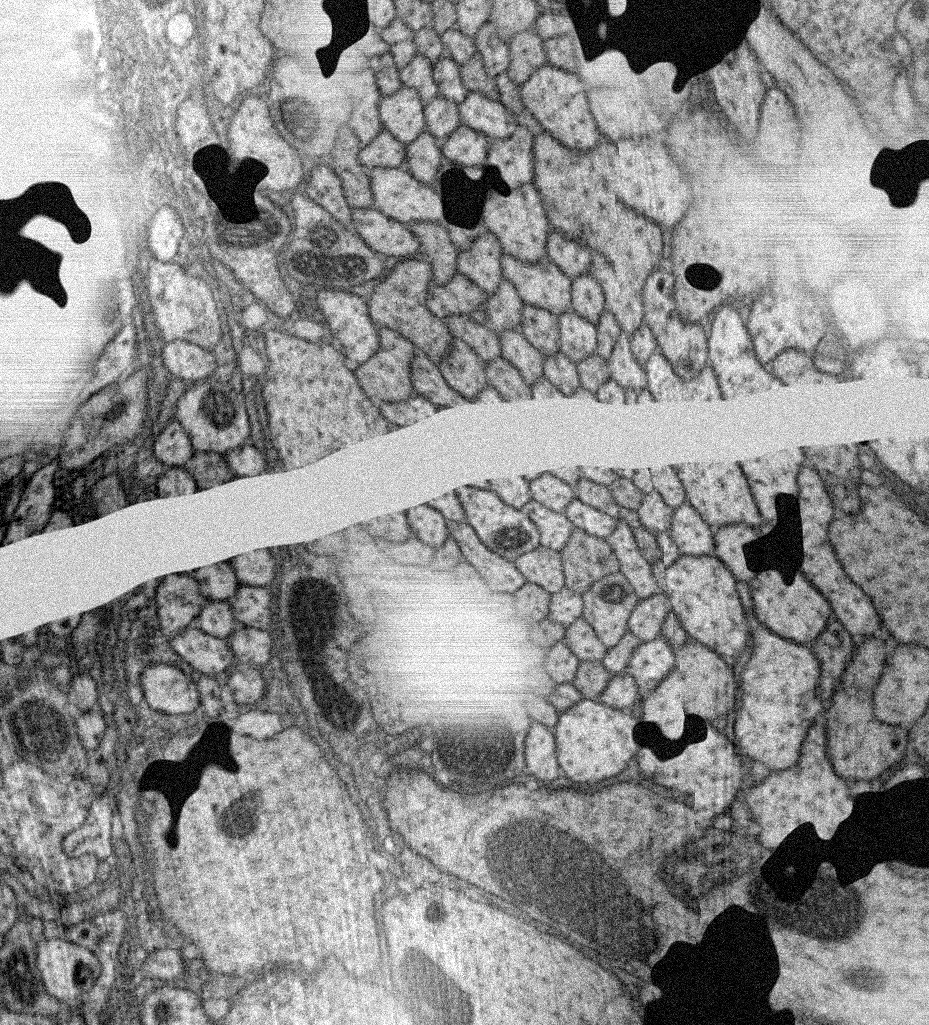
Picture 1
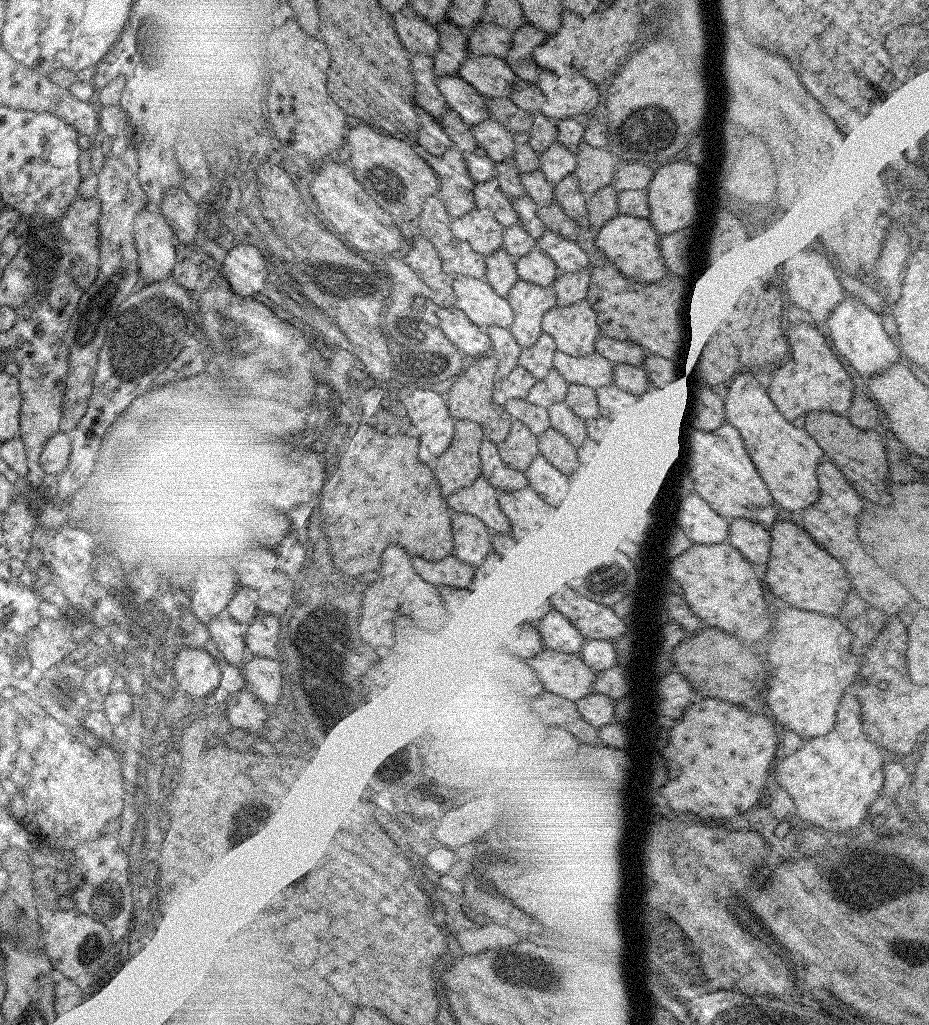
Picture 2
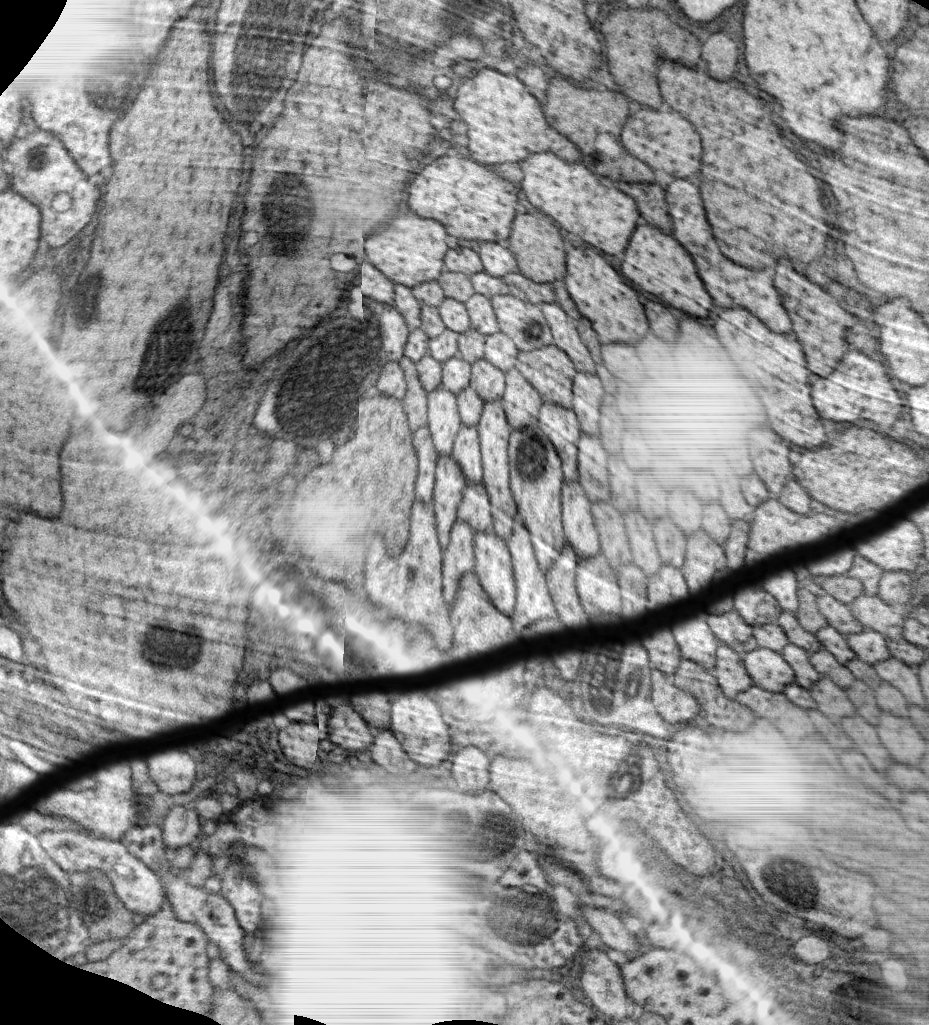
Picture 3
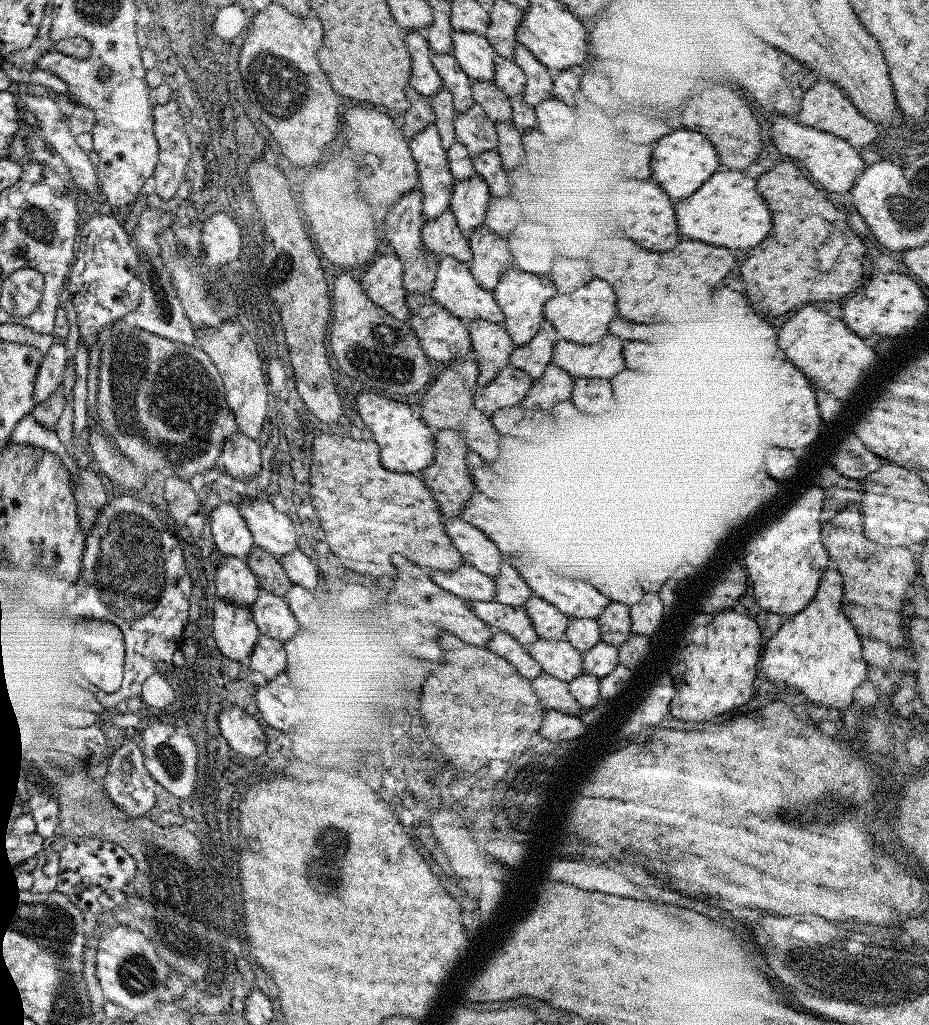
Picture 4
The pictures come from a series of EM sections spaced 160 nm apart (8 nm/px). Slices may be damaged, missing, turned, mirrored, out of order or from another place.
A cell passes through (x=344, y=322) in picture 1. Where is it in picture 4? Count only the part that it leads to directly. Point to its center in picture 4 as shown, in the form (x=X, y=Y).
(x=407, y=443)

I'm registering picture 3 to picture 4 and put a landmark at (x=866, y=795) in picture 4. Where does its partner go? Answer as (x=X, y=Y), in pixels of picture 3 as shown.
(x=418, y=18)

